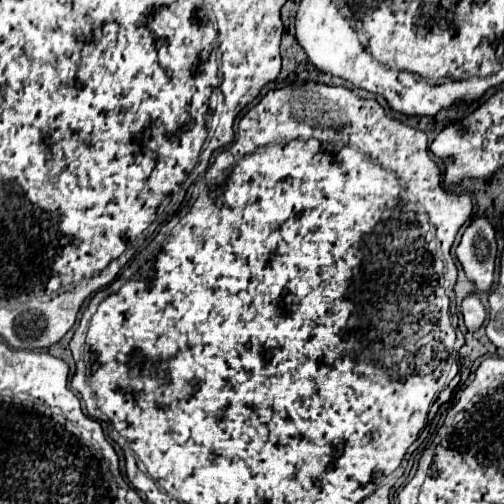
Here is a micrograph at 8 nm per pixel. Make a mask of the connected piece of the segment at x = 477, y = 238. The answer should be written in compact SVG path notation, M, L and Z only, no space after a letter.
M485 217L475 219L465 229L455 255L461 261L467 277L475 283L475 291L489 293L493 287L497 241L495 229Z

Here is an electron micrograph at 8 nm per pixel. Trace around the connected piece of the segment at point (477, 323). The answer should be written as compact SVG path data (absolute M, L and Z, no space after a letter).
M475 293L469 295L463 301L459 311L463 313L463 319L465 319L465 325L467 325L469 331L477 331L485 321L485 309L483 309L483 305L481 305L481 301L479 301L479 297Z

